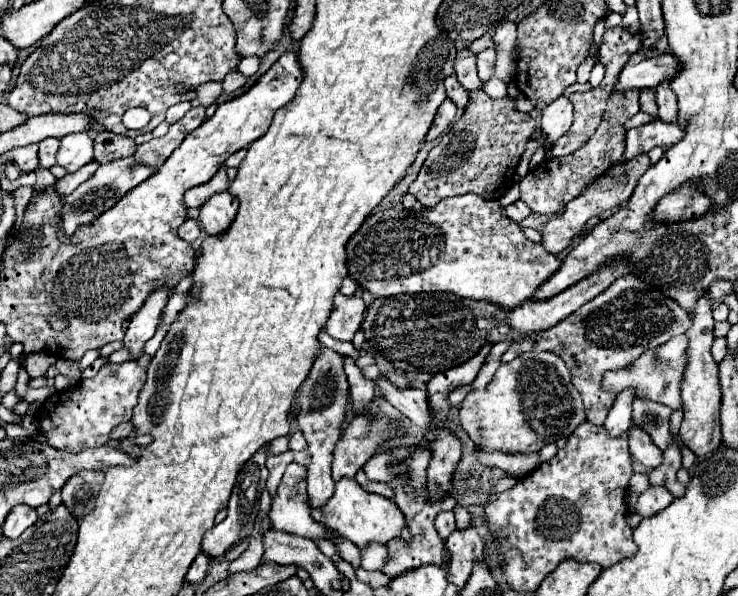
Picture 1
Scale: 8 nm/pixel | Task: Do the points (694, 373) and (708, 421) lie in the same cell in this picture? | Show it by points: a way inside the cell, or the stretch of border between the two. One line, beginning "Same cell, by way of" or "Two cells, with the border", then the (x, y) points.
Same cell, by way of (704, 390)

